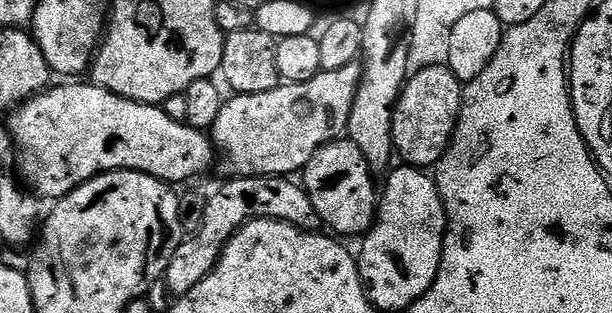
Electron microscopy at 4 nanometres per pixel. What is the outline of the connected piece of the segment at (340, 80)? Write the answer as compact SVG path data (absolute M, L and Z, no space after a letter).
M354 62L345 68L337 68L337 72L322 71L317 76L313 76L313 80L281 84L273 88L273 92L237 94L228 97L221 108L221 116L217 116L214 126L209 131L209 137L218 157L227 165L228 175L240 178L278 178L298 175L313 156L313 152L346 135L349 112L353 108L353 100L357 96L361 79L363 79L363 67L359 62Z

